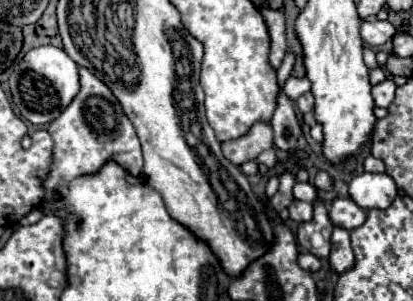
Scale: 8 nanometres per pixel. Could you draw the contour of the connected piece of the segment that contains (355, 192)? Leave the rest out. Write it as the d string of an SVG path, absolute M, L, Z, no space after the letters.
M361 173L349 183L349 195L361 209L385 209L397 197L397 185L387 173Z

